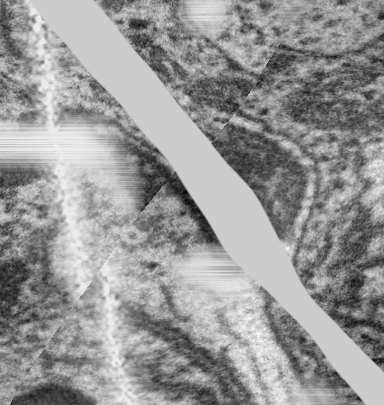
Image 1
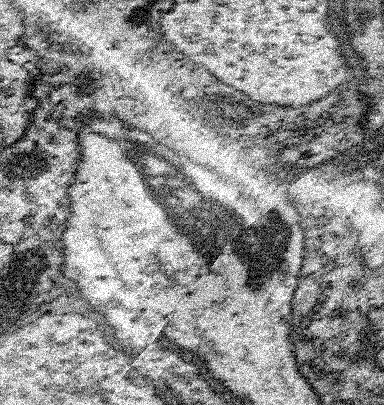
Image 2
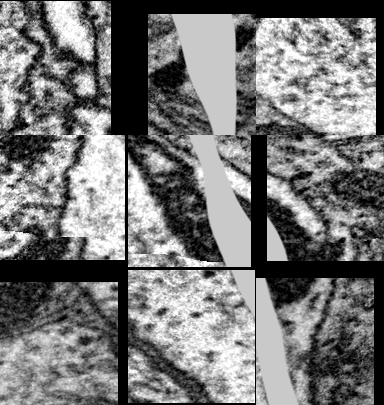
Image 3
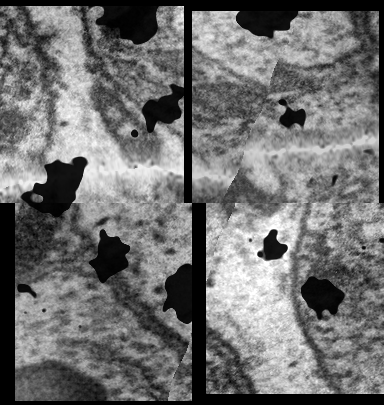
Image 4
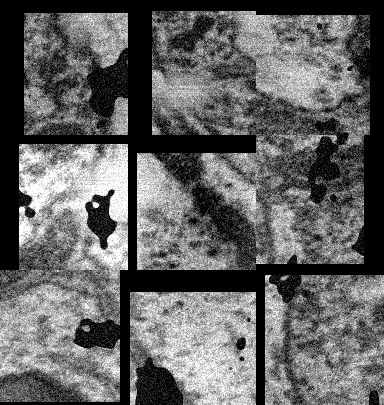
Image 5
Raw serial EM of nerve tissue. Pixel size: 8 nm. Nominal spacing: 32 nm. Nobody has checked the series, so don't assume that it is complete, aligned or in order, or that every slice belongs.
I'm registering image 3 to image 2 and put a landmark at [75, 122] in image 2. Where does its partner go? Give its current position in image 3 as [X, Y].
[71, 119]

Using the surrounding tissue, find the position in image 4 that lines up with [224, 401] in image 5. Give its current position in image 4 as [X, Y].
[242, 326]

